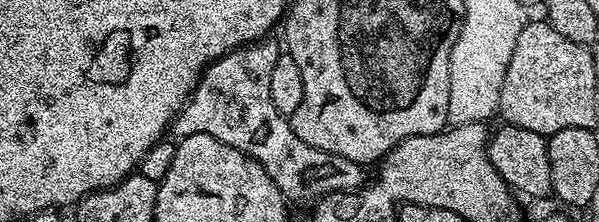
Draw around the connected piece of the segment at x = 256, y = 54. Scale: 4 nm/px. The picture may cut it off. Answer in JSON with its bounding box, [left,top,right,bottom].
[170,39,362,203]

